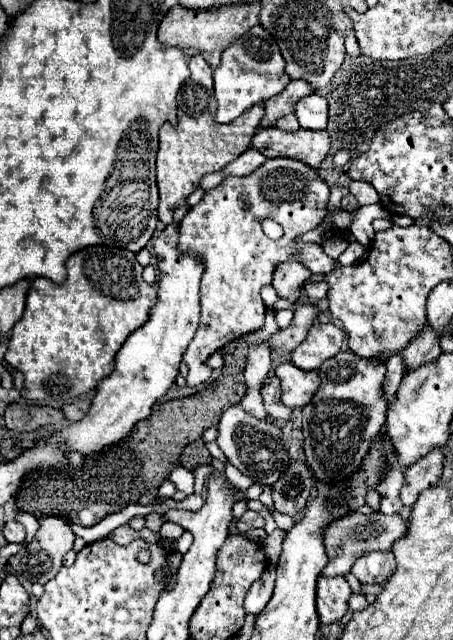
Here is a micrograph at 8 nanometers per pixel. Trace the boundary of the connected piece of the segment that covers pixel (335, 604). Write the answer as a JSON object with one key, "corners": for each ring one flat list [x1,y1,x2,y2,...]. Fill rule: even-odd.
{"corners":[[319,576,317,580,317,612,319,622,337,622,347,612,347,600,353,594,345,576]]}

